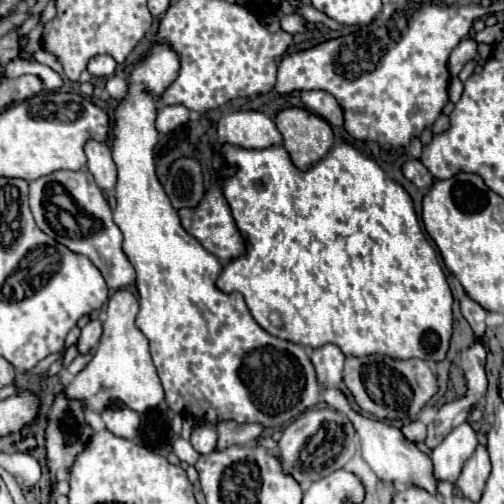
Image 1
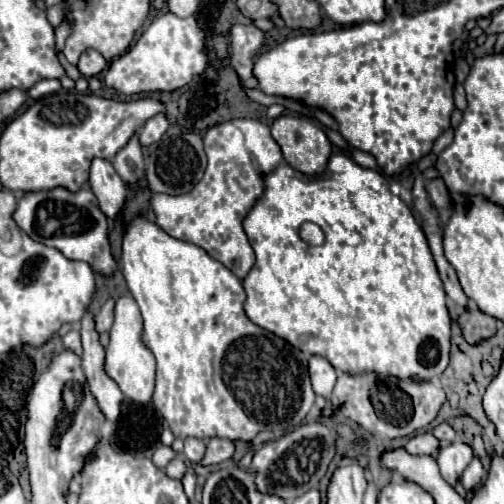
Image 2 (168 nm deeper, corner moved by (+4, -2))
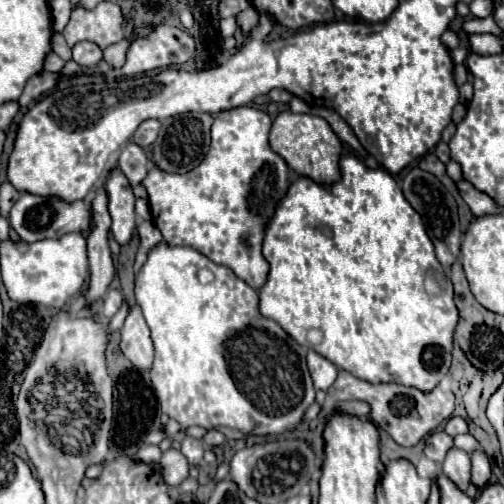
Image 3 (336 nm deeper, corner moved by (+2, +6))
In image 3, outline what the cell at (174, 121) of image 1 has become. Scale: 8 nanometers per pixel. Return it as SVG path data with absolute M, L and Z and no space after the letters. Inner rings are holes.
M145 120L145 122L135 130L135 136L133 136L135 144L139 144L139 146L143 146L143 148L151 146L151 144L155 142L157 134L159 134L159 128L161 128L161 122L159 122L159 120Z

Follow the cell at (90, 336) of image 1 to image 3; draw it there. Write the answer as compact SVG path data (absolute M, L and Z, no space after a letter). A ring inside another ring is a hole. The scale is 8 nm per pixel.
M109 290L105 300L103 300L103 318L111 318L119 310L121 302L123 302L121 292L119 290Z

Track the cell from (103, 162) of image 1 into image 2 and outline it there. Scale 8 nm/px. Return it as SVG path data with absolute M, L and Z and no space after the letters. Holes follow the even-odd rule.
M95 158L91 164L91 176L89 176L89 184L93 194L97 196L99 208L101 212L115 220L125 204L125 196L127 196L127 186L125 182L119 178L119 174L115 172L115 168L111 166L109 160L101 160Z

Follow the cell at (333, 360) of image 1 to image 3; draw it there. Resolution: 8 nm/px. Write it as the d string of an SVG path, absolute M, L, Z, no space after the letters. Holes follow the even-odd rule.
M309 350L309 354L307 354L307 366L309 366L309 372L313 376L313 382L315 382L317 390L327 390L335 382L337 372L339 372L333 362L323 358L315 350Z

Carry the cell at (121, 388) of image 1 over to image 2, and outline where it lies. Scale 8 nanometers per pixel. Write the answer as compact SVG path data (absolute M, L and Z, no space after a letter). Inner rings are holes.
M127 294L121 296L115 304L115 322L111 326L111 340L107 346L107 358L105 358L105 370L107 374L119 384L121 392L139 404L147 404L153 396L153 384L155 384L155 356L153 352L143 344L143 318L137 308L137 302Z

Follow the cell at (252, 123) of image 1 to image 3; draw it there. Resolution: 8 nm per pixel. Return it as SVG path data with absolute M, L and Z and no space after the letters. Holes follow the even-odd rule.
M239 106L239 108L223 110L215 116L213 122L209 154L195 170L187 174L167 174L159 168L151 168L143 180L143 186L147 188L149 194L151 216L155 226L161 230L163 240L171 246L191 246L199 250L215 264L223 264L231 268L251 288L261 288L267 278L269 264L261 254L265 224L273 216L275 206L285 196L287 186L291 182L291 170L287 162L269 146L269 130L271 130L271 118L267 116L267 112L259 108Z

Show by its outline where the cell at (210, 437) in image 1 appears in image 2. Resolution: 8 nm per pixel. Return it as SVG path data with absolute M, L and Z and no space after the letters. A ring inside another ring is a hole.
M189 438L189 440L185 440L185 450L183 450L183 454L185 454L185 458L187 458L189 462L193 462L193 464L201 462L201 458L203 458L203 454L205 454L205 442L199 440L199 438Z

